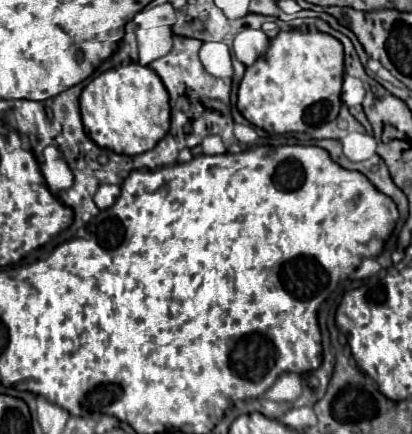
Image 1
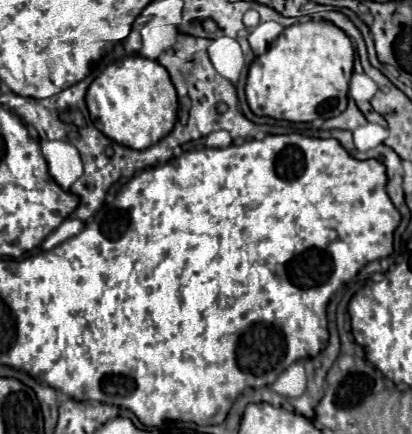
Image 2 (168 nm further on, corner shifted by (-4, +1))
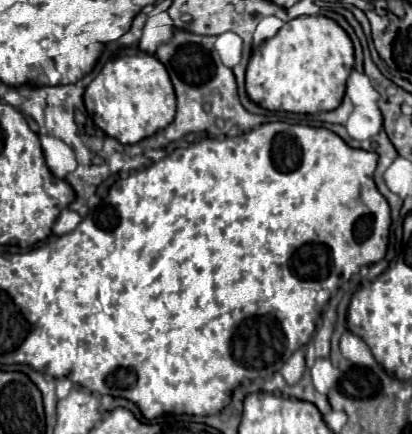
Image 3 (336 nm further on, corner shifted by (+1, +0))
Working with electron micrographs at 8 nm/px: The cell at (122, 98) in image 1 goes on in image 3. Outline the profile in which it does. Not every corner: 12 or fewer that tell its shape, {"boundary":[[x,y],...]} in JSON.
{"boundary":[[137,46],[85,90],[95,124],[123,144],[167,128],[167,68]]}

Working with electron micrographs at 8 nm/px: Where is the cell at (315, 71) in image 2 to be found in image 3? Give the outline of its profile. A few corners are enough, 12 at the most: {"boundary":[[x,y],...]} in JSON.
{"boundary":[[299,16],[253,50],[247,94],[267,110],[335,110],[353,42]]}

